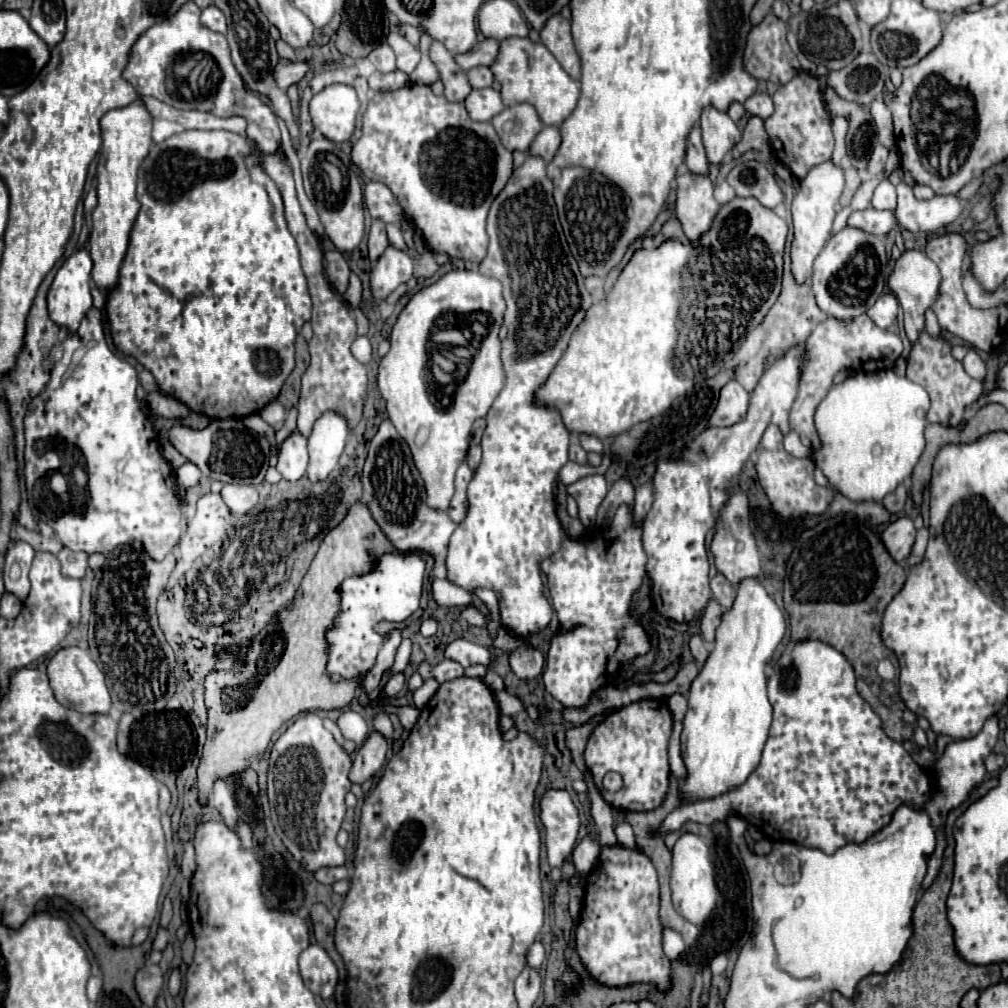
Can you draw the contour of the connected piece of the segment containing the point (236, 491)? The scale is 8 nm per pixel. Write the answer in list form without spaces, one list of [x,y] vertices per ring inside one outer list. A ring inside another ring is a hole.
[[[227,484],[223,486],[221,496],[233,514],[247,514],[259,502],[259,492],[255,486]]]

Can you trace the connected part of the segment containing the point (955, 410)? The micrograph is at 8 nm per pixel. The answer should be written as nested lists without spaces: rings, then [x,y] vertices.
[[[921,332],[919,338],[911,344],[911,352],[907,358],[907,378],[927,390],[931,398],[927,422],[935,422],[941,426],[959,426],[965,418],[965,410],[971,408],[971,404],[983,394],[983,380],[975,380],[963,370],[963,364],[951,354],[949,340],[945,336],[933,338],[927,332]]]

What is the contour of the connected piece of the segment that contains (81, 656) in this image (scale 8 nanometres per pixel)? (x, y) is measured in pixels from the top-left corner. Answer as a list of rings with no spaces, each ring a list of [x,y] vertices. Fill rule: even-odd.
[[[67,646],[55,652],[55,656],[47,664],[47,676],[51,690],[55,694],[55,700],[71,710],[77,710],[81,714],[107,714],[111,708],[111,696],[105,686],[105,676],[101,676],[101,670],[91,660],[89,652]]]

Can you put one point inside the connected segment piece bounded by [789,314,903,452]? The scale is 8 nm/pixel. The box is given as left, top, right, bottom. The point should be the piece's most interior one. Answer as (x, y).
(834, 345)

